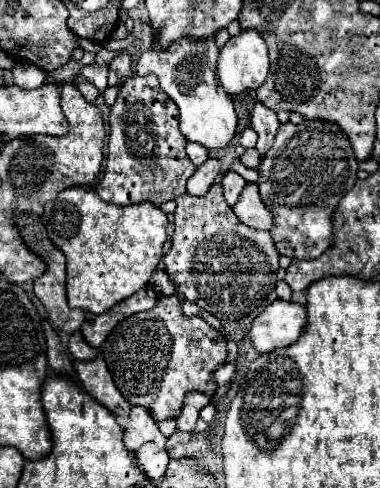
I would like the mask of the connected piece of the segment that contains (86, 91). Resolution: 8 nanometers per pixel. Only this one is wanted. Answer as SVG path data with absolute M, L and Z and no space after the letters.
M80 75L74 77L74 83L76 83L76 87L80 89L80 93L86 97L86 101L92 101L92 103L94 103L96 97L100 95L100 91L98 91L92 83L88 83L86 79L80 79Z

